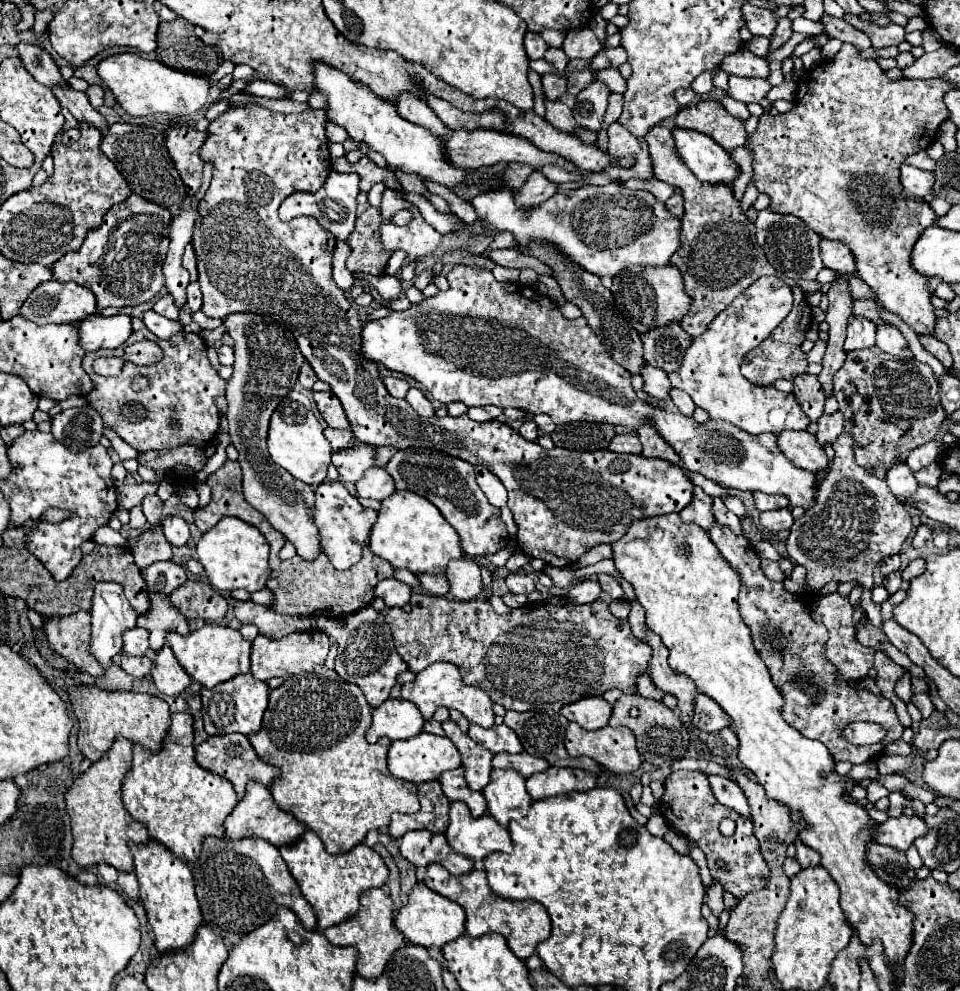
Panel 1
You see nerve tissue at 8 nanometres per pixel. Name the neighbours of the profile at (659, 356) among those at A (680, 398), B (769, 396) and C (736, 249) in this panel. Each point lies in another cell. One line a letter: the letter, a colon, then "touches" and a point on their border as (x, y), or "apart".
A: apart
B: touches (683, 358)
C: touches (686, 330)

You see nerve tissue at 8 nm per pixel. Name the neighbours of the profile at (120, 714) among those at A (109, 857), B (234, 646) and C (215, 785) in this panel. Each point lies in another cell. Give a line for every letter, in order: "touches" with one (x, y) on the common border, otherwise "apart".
A: touches (111, 746)
B: apart
C: touches (163, 742)

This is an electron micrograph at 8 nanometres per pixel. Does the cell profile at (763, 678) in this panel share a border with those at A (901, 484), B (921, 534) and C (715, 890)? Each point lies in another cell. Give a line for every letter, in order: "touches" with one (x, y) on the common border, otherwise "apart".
A: apart
B: apart
C: apart

